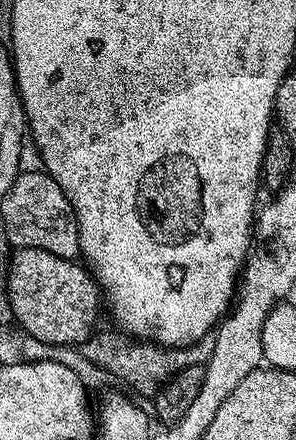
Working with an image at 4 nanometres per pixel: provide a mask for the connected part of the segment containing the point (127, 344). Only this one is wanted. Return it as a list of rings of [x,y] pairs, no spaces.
[[[109,330],[101,334],[100,332],[94,333],[79,346],[79,352],[89,363],[148,398],[154,397],[158,392],[159,385],[168,382],[179,371],[187,367],[207,364],[215,348],[214,333],[209,333],[196,344],[183,349],[166,348],[165,345],[159,345],[149,340],[130,338],[126,333],[117,332]]]

